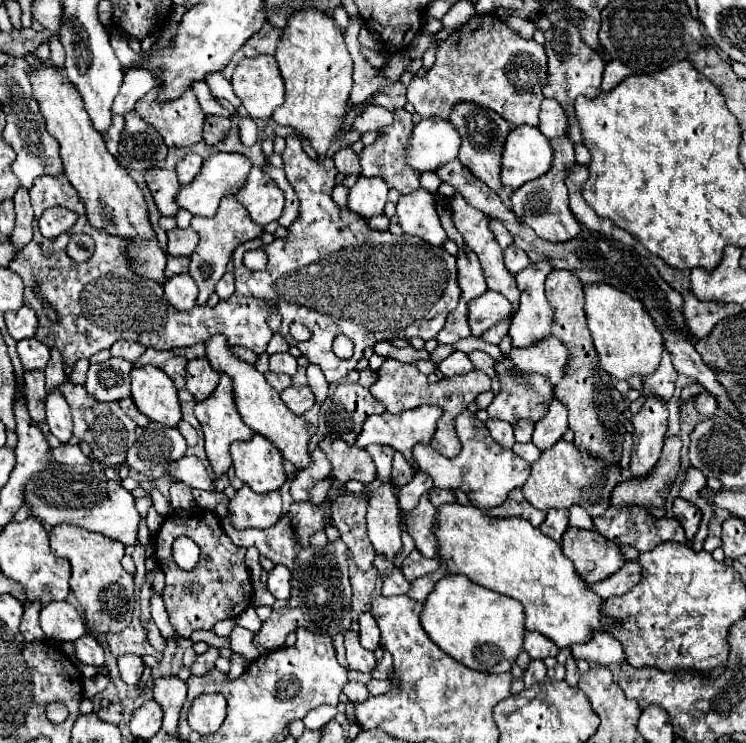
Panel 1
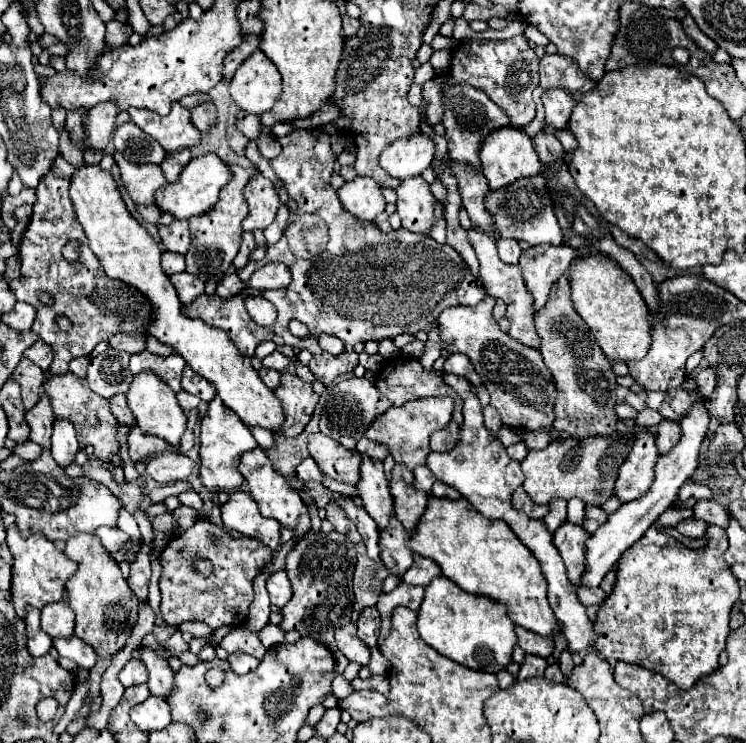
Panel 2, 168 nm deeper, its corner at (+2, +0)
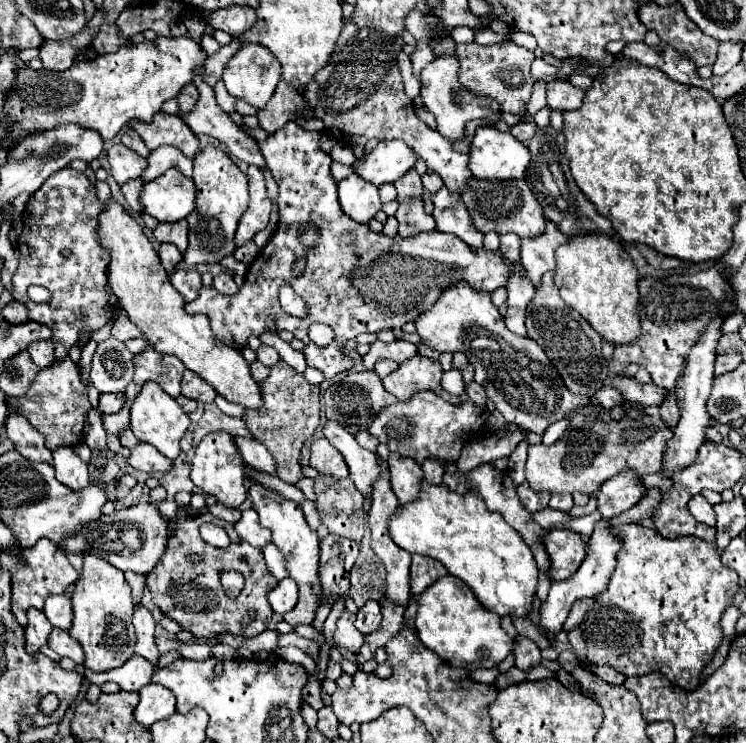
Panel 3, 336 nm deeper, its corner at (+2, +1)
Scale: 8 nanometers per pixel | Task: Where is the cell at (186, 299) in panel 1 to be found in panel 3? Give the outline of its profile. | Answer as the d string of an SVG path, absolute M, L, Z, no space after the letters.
M176 270L170 276L170 282L174 284L174 288L184 296L186 302L192 302L194 298L198 298L202 282L200 282L200 272L198 270Z

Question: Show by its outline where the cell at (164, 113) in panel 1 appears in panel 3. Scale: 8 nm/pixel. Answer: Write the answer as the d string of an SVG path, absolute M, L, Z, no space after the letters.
M158 112L152 122L134 120L130 122L130 126L142 136L142 140L146 142L146 146L150 146L150 150L168 144L168 146L176 146L190 158L194 158L194 154L198 152L198 144L200 144L198 136L190 130L190 126L184 124L184 120L178 114Z

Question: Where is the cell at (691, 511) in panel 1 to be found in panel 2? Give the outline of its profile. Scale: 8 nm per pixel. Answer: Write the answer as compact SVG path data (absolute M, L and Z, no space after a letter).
M700 499L696 505L694 505L694 517L696 519L702 519L706 523L712 523L712 525L718 525L722 529L728 527L730 523L730 513L716 501L706 501L706 499Z

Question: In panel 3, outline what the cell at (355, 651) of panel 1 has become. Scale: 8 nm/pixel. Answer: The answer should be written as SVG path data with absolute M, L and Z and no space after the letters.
M344 610L336 622L336 632L334 632L334 642L340 648L346 648L350 652L358 652L364 642L364 636L356 630L354 620L356 620L356 614L350 614L348 610Z

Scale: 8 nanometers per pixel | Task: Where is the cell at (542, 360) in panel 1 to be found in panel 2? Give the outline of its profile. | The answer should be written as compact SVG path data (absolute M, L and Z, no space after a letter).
M468 231L470 235L470 241L472 241L472 247L478 255L478 261L480 261L480 279L482 279L482 287L488 291L488 295L492 297L500 297L502 301L506 301L506 319L510 321L510 331L508 335L518 339L520 343L524 345L530 345L530 347L540 347L540 339L538 339L538 333L534 331L534 299L532 295L528 293L526 289L526 283L522 279L522 271L518 265L506 265L500 257L498 257L498 251L496 251L496 239L490 237L490 235L482 235L478 231Z

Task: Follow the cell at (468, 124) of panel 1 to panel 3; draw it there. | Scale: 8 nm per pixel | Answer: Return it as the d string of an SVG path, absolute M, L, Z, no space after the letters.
M442 56L436 58L432 64L428 64L422 70L420 82L422 82L420 94L424 98L424 106L434 114L438 122L436 130L450 142L458 142L466 136L466 124L470 120L488 120L492 124L502 120L502 110L498 108L498 102L486 96L476 96L458 82L458 58L454 56Z

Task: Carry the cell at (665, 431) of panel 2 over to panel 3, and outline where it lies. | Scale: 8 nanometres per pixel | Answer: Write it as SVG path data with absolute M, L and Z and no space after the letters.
M670 394L664 404L660 406L660 418L666 422L666 426L670 430L674 430L674 426L678 424L678 418L680 418L680 412L678 412L678 406L676 406L676 396Z

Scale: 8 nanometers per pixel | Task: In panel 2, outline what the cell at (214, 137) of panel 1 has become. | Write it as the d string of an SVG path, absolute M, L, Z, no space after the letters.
M206 101L204 105L190 109L190 119L192 119L194 127L198 127L200 131L206 131L216 119L216 107L210 101Z

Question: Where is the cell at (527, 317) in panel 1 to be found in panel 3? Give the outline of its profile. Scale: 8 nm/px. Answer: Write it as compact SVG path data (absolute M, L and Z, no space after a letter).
M548 222L546 232L538 238L526 238L522 240L522 248L520 248L520 262L528 274L528 278L532 280L532 284L538 288L542 286L542 276L548 270L556 270L556 248L566 244L568 238L562 236L556 226L552 222Z

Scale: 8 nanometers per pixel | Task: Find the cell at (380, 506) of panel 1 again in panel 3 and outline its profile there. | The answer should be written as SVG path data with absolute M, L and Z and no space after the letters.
M328 422L324 426L324 436L328 442L342 452L348 468L350 468L350 478L356 484L356 488L362 492L364 498L370 498L374 482L380 478L380 466L378 458L374 452L362 450L352 434L348 434L340 424Z

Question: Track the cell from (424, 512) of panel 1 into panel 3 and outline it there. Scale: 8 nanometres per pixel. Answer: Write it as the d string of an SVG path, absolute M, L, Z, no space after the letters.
M390 454L388 468L390 468L390 484L392 484L392 490L394 490L400 506L414 502L420 494L420 484L424 480L420 466L416 462L412 462L410 458Z

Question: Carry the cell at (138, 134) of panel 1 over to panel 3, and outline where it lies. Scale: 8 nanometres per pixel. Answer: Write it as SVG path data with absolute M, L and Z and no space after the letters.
M126 128L126 130L122 132L122 136L120 136L120 142L122 142L124 146L132 148L134 152L138 152L142 158L148 158L148 154L150 154L148 146L142 142L142 138L138 138L138 132L136 132L134 128Z

